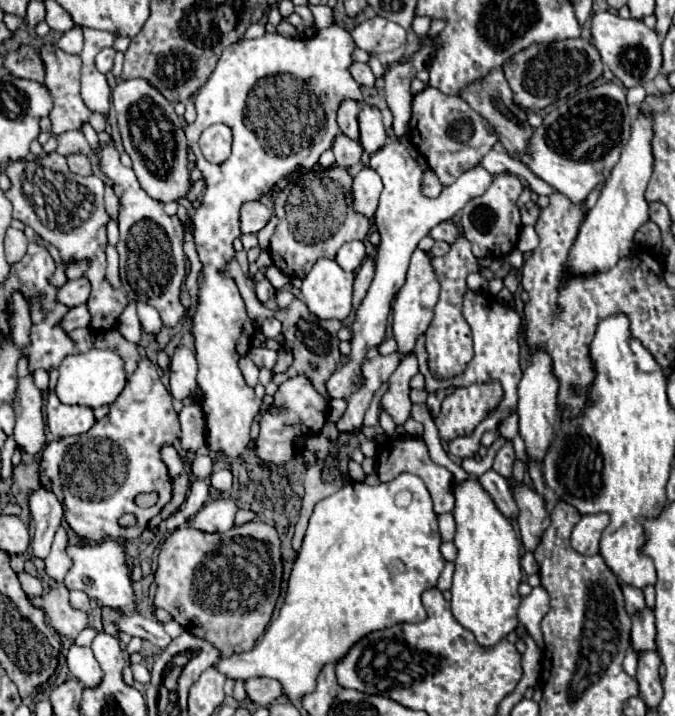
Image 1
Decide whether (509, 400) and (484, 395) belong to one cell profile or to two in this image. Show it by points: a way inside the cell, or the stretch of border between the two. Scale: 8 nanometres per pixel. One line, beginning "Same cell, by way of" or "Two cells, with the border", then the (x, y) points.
Two cells, with the border (472, 433), (500, 402), (500, 397), (502, 397), (501, 385), (498, 382), (489, 382), (488, 384), (471, 384), (470, 386), (456, 388)

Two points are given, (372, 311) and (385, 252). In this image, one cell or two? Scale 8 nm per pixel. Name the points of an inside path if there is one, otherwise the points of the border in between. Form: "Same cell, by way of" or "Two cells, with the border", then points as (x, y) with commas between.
Same cell, by way of (387, 282)

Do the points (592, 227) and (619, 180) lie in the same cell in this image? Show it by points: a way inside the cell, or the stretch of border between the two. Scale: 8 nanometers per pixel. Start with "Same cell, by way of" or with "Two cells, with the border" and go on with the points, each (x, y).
Same cell, by way of (607, 203)

